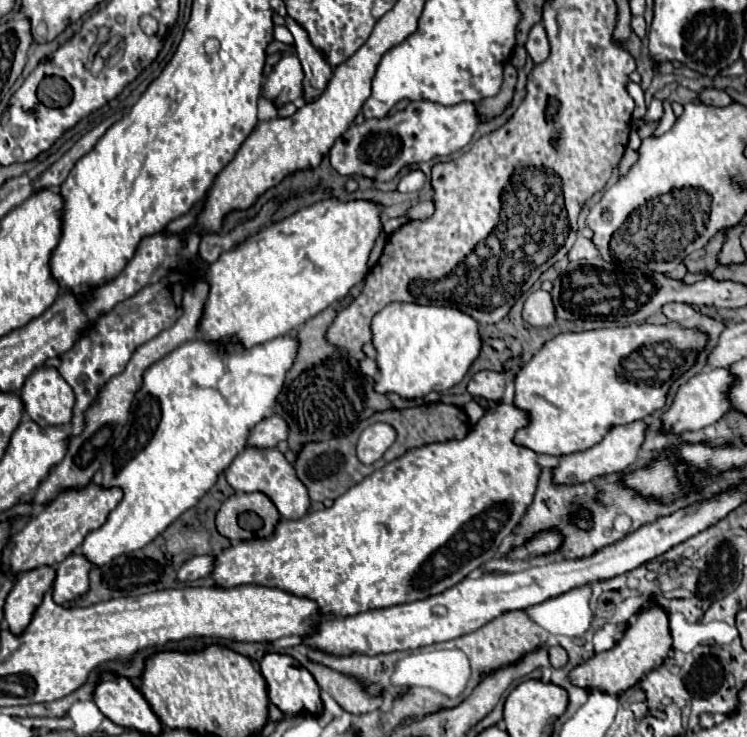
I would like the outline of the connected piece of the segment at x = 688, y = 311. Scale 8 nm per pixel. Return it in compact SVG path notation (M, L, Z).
M676 302L666 304L666 306L662 308L662 312L664 312L672 322L678 322L678 324L682 324L684 320L688 320L688 318L692 318L692 316L696 314L688 304L676 304Z

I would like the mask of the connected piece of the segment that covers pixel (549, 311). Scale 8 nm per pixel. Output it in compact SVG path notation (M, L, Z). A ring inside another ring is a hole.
M544 290L532 292L524 302L522 318L530 326L550 326L550 324L554 324L556 316L554 316L554 304L550 300L550 294L544 292Z

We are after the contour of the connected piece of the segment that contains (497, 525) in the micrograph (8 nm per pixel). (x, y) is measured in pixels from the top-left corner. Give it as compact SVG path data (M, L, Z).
M492 404L490 410L482 416L482 420L476 426L472 426L470 434L464 440L450 440L450 442L442 442L442 444L428 444L422 448L414 448L414 450L406 452L404 456L396 458L394 462L386 464L384 468L372 472L360 484L352 486L346 494L342 494L340 498L334 500L334 506L330 506L322 512L310 512L308 516L304 516L300 520L282 520L270 538L244 540L236 546L222 550L220 556L214 558L214 568L210 572L214 586L236 588L242 584L260 584L260 586L280 588L288 594L314 600L318 604L320 616L352 616L352 614L366 612L368 608L376 610L376 608L388 608L388 606L396 606L396 604L424 600L426 596L434 596L434 594L440 594L440 592L452 588L454 584L464 580L472 570L476 570L480 564L484 564L486 560L490 560L496 554L500 544L512 534L518 520L522 518L522 514L526 512L528 504L534 498L534 490L536 490L536 482L538 482L538 474L540 474L540 466L536 464L536 454L530 452L528 448L514 444L516 430L526 424L528 424L526 412L514 408L514 404Z

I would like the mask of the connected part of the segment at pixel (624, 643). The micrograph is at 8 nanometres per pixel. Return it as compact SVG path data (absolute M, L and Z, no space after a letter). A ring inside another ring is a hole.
M650 606L638 614L636 624L626 628L624 638L612 650L600 652L592 660L576 666L570 672L570 682L578 688L598 690L598 692L618 696L618 694L626 692L630 686L634 686L648 670L662 666L670 648L672 648L672 636L670 636L670 628L668 628L668 614L662 612L662 608Z

